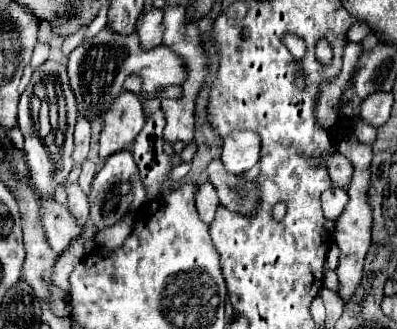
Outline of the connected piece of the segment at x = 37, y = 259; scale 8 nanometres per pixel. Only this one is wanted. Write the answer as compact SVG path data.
M21 188L19 192L19 210L23 216L23 240L27 250L27 258L23 264L23 278L33 286L37 298L45 300L47 288L43 286L43 280L49 282L49 272L57 254L45 244L45 238L39 226L35 196L27 188Z

